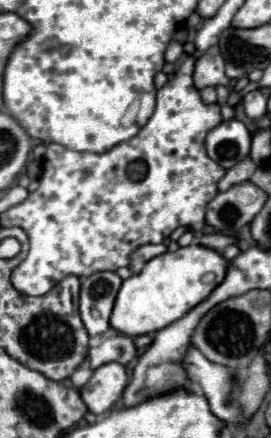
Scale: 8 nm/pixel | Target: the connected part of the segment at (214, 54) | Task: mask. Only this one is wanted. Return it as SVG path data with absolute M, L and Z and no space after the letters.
M211 46L207 52L195 58L193 80L197 90L203 90L207 86L217 86L217 84L229 84L225 76L225 64L217 46Z

